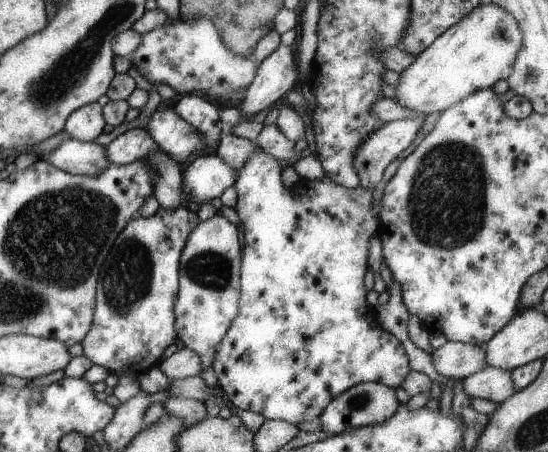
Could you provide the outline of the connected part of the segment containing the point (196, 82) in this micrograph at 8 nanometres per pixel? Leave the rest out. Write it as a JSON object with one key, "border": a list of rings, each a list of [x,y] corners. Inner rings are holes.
{"border":[[[193,17],[188,21],[166,19],[141,35],[141,42],[130,52],[129,59],[137,72],[154,86],[170,86],[177,96],[189,93],[203,95],[217,107],[229,108],[229,101],[237,90],[245,91],[256,75],[258,66],[249,55],[234,53],[220,39],[213,22],[207,17]]]}

